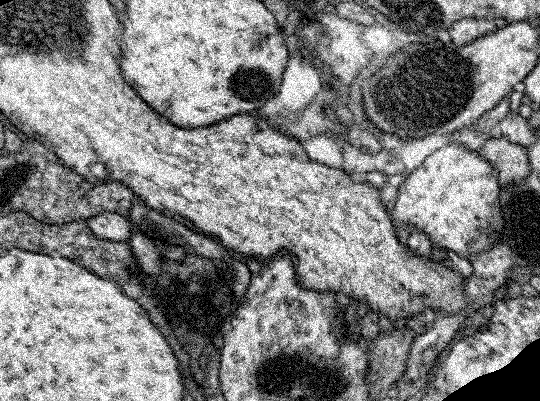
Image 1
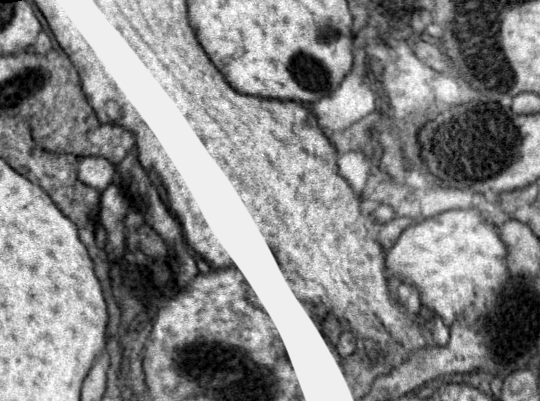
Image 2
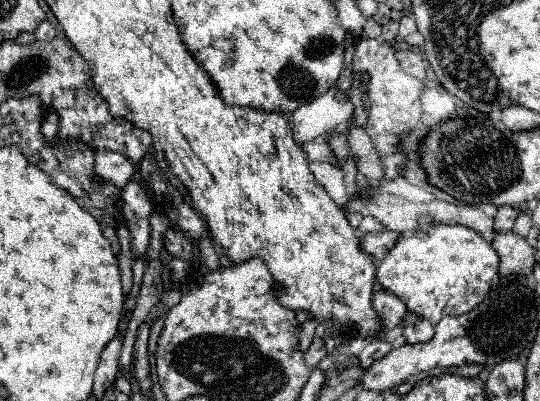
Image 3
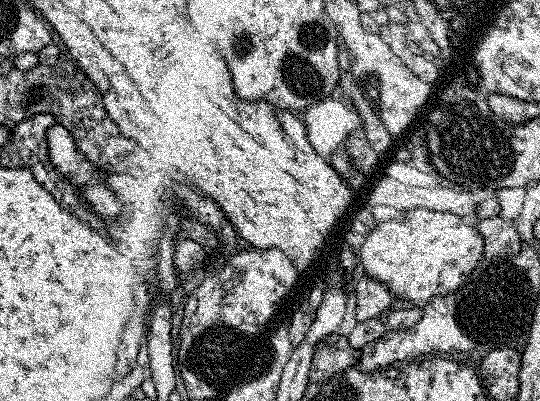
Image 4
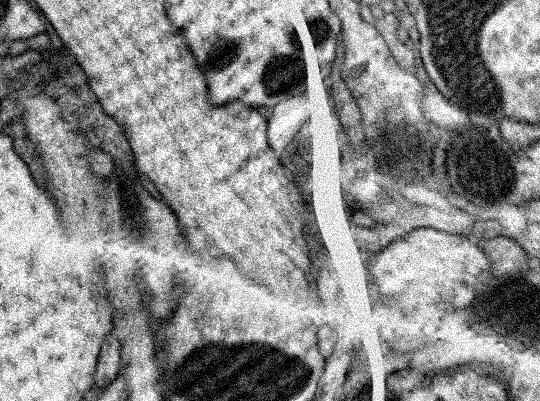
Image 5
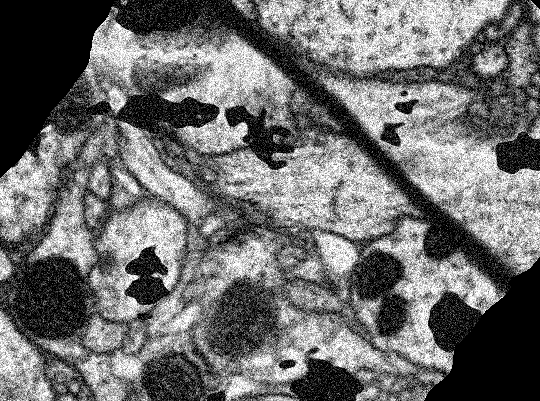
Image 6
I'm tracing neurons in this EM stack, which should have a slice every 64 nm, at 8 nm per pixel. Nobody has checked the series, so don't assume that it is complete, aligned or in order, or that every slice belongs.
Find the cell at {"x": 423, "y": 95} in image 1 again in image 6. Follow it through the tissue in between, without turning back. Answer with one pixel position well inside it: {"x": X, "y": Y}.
{"x": 171, "y": 385}

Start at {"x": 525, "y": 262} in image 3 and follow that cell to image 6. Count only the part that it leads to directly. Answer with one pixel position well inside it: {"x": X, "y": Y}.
{"x": 101, "y": 336}

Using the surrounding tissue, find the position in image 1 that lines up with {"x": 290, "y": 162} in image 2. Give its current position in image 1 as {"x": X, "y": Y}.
{"x": 258, "y": 170}

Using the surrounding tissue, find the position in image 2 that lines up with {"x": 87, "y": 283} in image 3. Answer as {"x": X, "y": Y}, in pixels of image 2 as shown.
{"x": 66, "y": 288}

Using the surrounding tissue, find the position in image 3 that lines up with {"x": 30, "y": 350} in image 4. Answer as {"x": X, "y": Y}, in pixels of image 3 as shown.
{"x": 12, "y": 332}

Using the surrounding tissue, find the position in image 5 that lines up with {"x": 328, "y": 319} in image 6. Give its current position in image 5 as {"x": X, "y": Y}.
{"x": 349, "y": 79}

